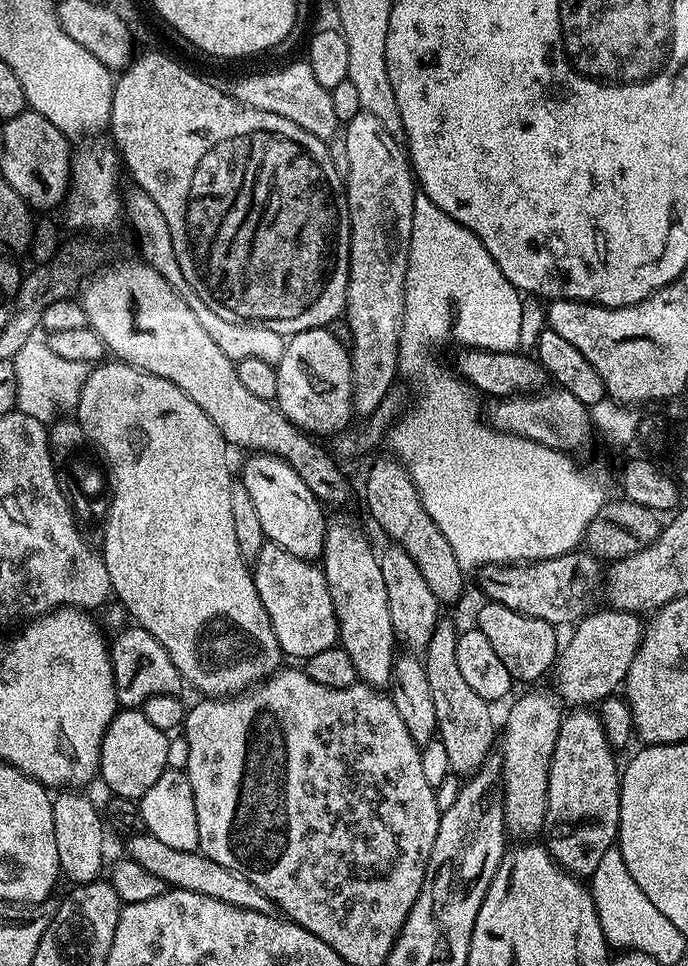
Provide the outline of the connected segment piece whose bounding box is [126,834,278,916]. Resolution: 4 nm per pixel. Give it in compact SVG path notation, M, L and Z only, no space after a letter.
M147 834L127 837L126 844L128 844L127 859L138 862L138 866L144 866L153 874L158 874L158 878L162 878L165 885L190 890L194 894L206 894L206 898L218 898L218 902L230 902L232 906L254 910L267 916L277 915L276 903L266 898L266 894L262 894L262 890L258 890L254 882L242 878L242 874L234 870L226 870L226 866L214 862L199 850L194 852L174 850L170 846L165 846L163 842L158 842L158 838Z

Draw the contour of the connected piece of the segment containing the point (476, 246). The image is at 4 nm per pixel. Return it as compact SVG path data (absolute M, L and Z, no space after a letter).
M417 194L414 198L412 249L408 255L406 286L404 287L404 331L400 337L400 355L416 356L420 340L444 340L449 336L456 346L485 348L491 352L514 352L521 346L520 331L524 328L524 304L521 293L498 270L494 258L482 242L466 226L462 226L446 210L434 206L430 198Z

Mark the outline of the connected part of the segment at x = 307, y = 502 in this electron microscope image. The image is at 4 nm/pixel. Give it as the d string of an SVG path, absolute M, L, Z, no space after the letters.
M268 450L249 456L252 457L244 464L242 483L262 522L265 541L281 544L287 552L298 558L315 561L324 550L325 505L312 495L310 486L306 486L295 466L283 456Z

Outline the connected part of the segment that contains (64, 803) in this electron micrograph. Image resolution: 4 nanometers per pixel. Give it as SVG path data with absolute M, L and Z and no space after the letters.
M60 790L52 796L52 809L54 810L54 842L58 842L58 862L61 873L72 879L73 885L88 884L101 875L100 867L104 864L104 832L106 825L102 819L99 807L92 805L88 796L83 796L80 790Z

